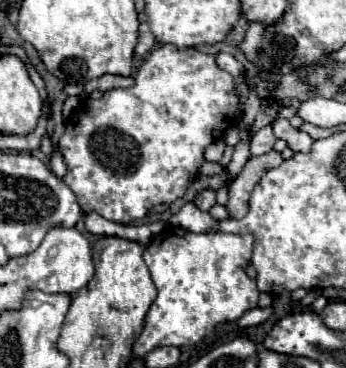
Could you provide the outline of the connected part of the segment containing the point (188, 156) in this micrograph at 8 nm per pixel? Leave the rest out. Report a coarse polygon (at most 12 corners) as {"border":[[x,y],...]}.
{"border":[[158,45],[58,145],[82,211],[142,219],[242,121],[214,55]]}

